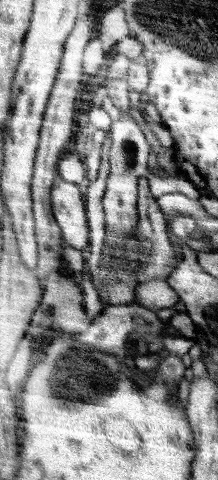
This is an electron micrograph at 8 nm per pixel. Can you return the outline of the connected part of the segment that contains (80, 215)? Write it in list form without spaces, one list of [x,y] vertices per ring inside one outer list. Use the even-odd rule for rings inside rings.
[[[62,176],[56,178],[55,184],[52,204],[64,236],[74,248],[84,248],[88,244],[88,222],[80,186],[74,182],[66,182]]]

